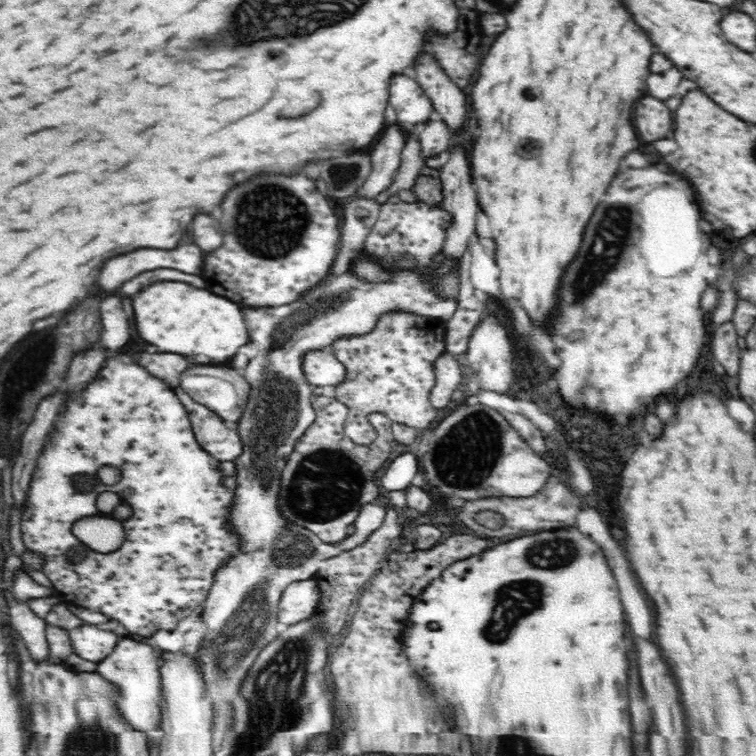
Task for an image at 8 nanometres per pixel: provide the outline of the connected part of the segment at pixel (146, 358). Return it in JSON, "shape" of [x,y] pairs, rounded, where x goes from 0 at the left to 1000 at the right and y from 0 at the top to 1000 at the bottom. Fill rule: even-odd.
{"shape":[[[180,468],[183,479],[188,479],[188,484],[193,484],[193,489],[198,489],[198,495],[204,495],[206,500],[214,500],[217,505],[222,505],[225,511],[235,511],[238,508],[238,492],[243,492],[249,487],[249,476],[243,471],[235,468]]]}

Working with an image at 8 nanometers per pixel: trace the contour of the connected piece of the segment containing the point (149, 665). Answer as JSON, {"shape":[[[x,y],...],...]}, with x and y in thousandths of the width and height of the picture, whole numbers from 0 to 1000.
{"shape":[[[161,844],[153,852],[153,860],[130,878],[130,889],[144,899],[156,915],[152,930],[160,946],[177,966],[208,972],[212,964],[213,943],[209,931],[214,923],[213,890],[209,886],[209,869],[204,858],[175,844]]]}

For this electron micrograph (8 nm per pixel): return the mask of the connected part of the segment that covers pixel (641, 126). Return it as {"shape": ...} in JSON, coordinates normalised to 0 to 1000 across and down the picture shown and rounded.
{"shape":[[[847,130],[839,138],[839,167],[847,183],[854,188],[876,185],[886,177],[886,146],[868,130]]]}

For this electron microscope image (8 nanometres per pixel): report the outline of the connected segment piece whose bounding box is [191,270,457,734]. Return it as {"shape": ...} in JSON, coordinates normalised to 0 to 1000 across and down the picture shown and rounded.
{"shape":[[[534,357],[529,361],[528,366],[522,370],[519,370],[517,374],[481,374],[476,366],[471,366],[466,358],[455,358],[454,362],[438,365],[429,370],[429,376],[421,376],[421,378],[407,384],[405,389],[399,389],[399,394],[392,396],[386,401],[378,401],[376,405],[366,405],[362,407],[347,407],[341,406],[341,410],[323,410],[323,415],[328,418],[336,439],[333,439],[333,447],[341,450],[343,467],[337,474],[329,476],[327,485],[323,485],[320,489],[323,499],[325,499],[325,505],[329,508],[329,520],[327,521],[327,537],[324,540],[323,548],[308,561],[308,565],[313,567],[317,579],[320,581],[320,598],[315,599],[315,603],[308,608],[311,627],[311,646],[308,649],[310,659],[310,705],[317,710],[317,730],[312,735],[307,735],[302,742],[298,743],[298,747],[294,747],[291,753],[286,754],[287,759],[282,765],[282,774],[278,776],[278,783],[272,790],[270,799],[271,806],[271,820],[274,823],[272,837],[265,849],[262,849],[262,860],[257,860],[258,881],[262,884],[262,889],[267,890],[272,903],[275,903],[275,921],[282,926],[282,933],[278,934],[278,964],[283,967],[283,971],[288,971],[288,966],[283,966],[283,955],[286,955],[286,926],[288,931],[299,934],[299,931],[307,931],[307,927],[311,922],[315,921],[316,907],[320,902],[320,898],[325,894],[328,885],[333,881],[333,877],[337,874],[337,870],[341,868],[344,858],[348,858],[357,848],[361,848],[366,839],[369,837],[365,833],[366,823],[366,810],[369,806],[369,795],[373,786],[377,783],[377,778],[389,769],[401,769],[413,766],[417,759],[419,759],[421,746],[426,742],[430,742],[433,738],[447,733],[450,729],[455,728],[455,722],[448,720],[437,720],[430,718],[427,714],[421,712],[419,706],[405,701],[403,697],[394,696],[392,692],[378,690],[377,685],[373,685],[370,671],[366,669],[368,664],[368,649],[370,648],[372,642],[372,627],[377,618],[377,608],[382,604],[382,601],[389,595],[390,587],[396,585],[396,579],[405,571],[405,567],[415,558],[417,554],[417,542],[414,538],[414,521],[411,508],[406,504],[403,493],[399,489],[402,483],[402,468],[406,463],[410,462],[434,462],[437,458],[442,456],[440,450],[444,450],[447,446],[454,446],[455,443],[470,443],[470,442],[484,442],[489,439],[496,430],[496,423],[500,423],[500,419],[505,414],[517,411],[519,409],[532,409],[534,411],[545,411],[556,417],[563,417],[579,422],[593,423],[597,418],[601,418],[601,414],[604,409],[604,396],[603,394],[583,394],[581,389],[577,389],[570,381],[570,373],[567,370],[557,370],[552,362],[542,360],[541,357]]]}

